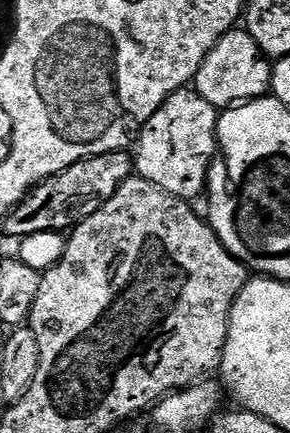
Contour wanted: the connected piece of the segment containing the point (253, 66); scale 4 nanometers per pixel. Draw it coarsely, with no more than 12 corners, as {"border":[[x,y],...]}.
{"border":[[243,28],[198,67],[195,92],[218,111],[265,96],[273,62]]}

